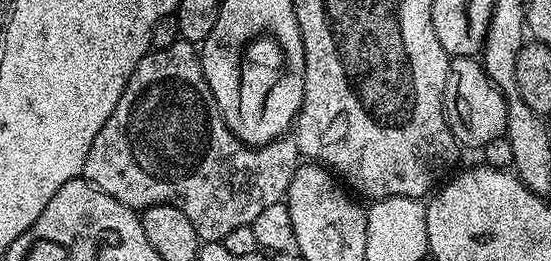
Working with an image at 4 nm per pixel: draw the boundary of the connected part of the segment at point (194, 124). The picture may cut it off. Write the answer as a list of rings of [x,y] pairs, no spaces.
[[[179,41],[159,51],[153,49],[147,51],[143,59],[136,65],[134,72],[128,77],[128,85],[124,85],[124,93],[120,93],[120,101],[116,101],[116,109],[112,109],[112,117],[108,117],[108,121],[104,121],[104,129],[100,129],[100,133],[96,133],[96,141],[92,141],[92,145],[88,149],[88,157],[84,161],[81,178],[91,183],[93,187],[99,187],[101,191],[108,193],[108,197],[116,197],[116,201],[135,209],[145,209],[161,203],[172,205],[176,209],[180,209],[184,213],[184,217],[188,217],[188,221],[192,221],[202,243],[217,243],[224,237],[228,237],[228,233],[232,233],[232,229],[249,227],[267,205],[283,202],[288,185],[299,166],[298,143],[294,140],[293,134],[281,135],[278,139],[273,139],[271,143],[265,143],[262,147],[249,147],[231,133],[216,105],[216,97],[212,97],[212,89],[208,89],[199,48],[195,44]]]

